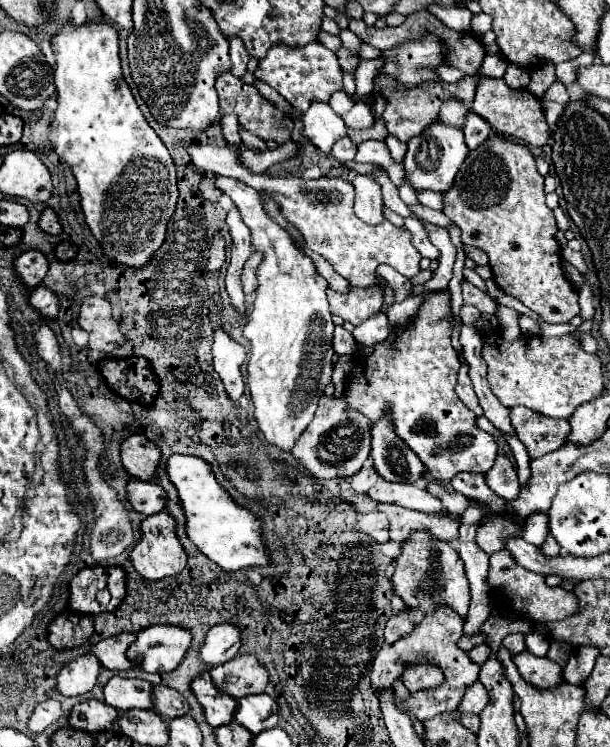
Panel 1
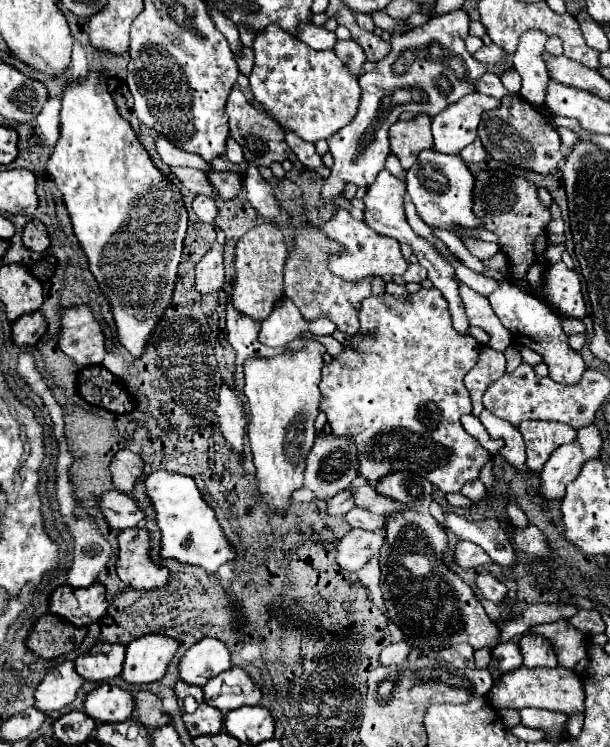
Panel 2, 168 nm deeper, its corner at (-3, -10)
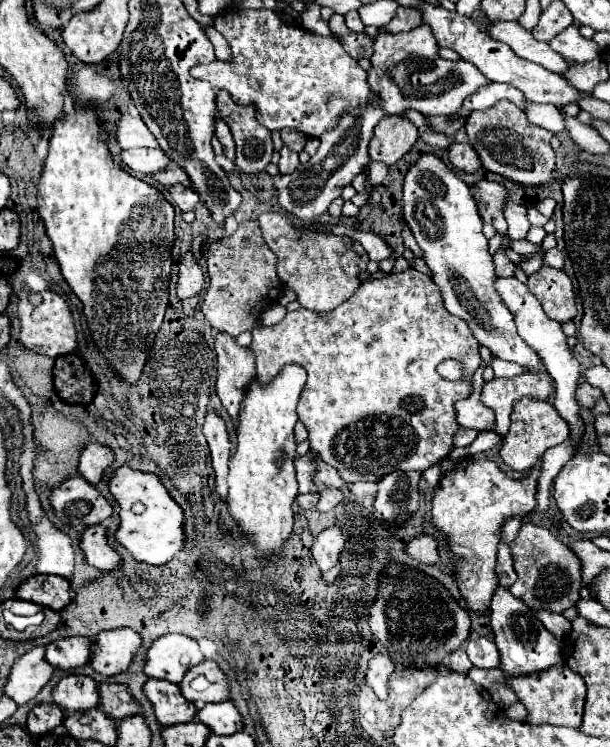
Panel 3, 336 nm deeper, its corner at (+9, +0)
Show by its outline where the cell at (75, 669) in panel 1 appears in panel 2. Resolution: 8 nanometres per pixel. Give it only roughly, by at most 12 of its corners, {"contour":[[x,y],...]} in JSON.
{"contour":[[74,662],[50,668],[36,686],[40,712],[62,710],[76,698],[84,678]]}

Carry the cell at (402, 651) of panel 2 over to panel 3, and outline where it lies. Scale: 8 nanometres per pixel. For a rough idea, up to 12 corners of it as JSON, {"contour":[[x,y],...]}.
{"contour":[[388,654],[368,662],[366,680],[378,698],[388,696],[394,664]]}

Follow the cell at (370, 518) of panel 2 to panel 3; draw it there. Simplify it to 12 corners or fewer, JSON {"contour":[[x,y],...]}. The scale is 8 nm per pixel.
{"contour":[[340,490],[320,492],[318,510],[330,512],[342,502]]}

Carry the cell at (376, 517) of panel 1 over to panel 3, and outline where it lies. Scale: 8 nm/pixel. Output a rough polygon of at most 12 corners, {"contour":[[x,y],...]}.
{"contour":[[340,526],[316,536],[312,556],[322,572],[338,564],[350,538]]}

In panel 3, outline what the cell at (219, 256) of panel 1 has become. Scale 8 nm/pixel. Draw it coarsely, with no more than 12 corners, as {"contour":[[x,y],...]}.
{"contour":[[194,252],[178,264],[178,298],[200,294],[204,274]]}

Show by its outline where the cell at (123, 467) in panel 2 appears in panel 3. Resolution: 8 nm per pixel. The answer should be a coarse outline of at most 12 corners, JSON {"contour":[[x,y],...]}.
{"contour":[[92,442],[80,456],[78,472],[98,484],[114,462],[108,446]]}

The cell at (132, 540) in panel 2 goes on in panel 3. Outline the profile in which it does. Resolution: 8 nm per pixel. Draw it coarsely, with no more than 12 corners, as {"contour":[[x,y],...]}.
{"contour":[[100,524],[82,532],[86,562],[98,570],[122,568],[120,554],[108,544]]}

